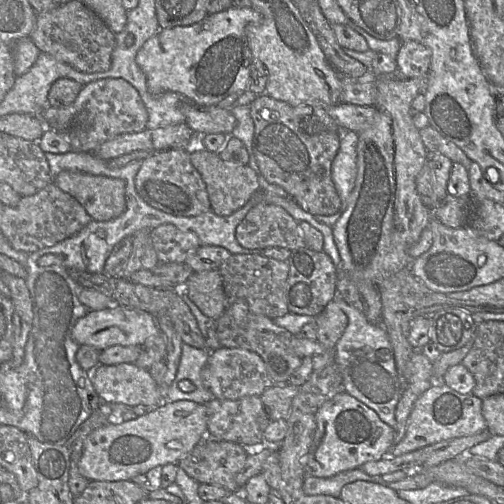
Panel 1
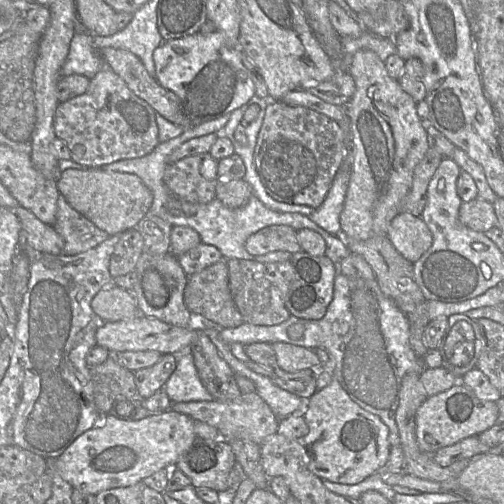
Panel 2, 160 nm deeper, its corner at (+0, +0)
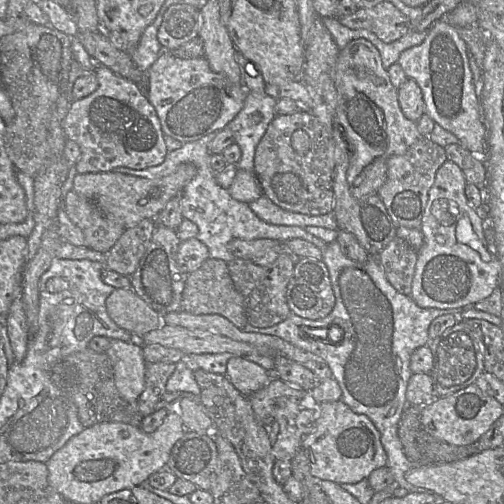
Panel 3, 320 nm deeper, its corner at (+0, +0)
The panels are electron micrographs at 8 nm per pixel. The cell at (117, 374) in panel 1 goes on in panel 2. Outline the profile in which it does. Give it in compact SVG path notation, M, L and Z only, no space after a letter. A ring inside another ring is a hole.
M256 391L240 395L232 401L188 401L173 402L171 410L186 414L195 421L206 422L218 429L220 438L248 440L257 444L277 432L279 418L273 413L267 402Z

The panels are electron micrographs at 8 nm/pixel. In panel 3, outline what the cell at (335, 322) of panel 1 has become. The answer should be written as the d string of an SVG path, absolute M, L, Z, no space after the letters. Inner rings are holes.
M342 400L318 404L320 415L315 429L303 437L301 450L312 476L337 484L355 484L387 464L380 433L364 414L353 412Z

